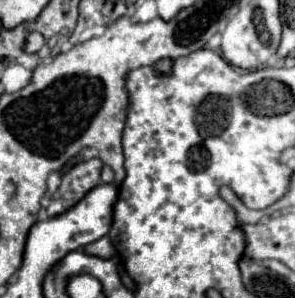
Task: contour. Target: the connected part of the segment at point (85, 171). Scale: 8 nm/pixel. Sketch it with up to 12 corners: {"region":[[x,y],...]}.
{"region":[[101,159],[63,175],[47,213],[55,217],[101,183]]}

